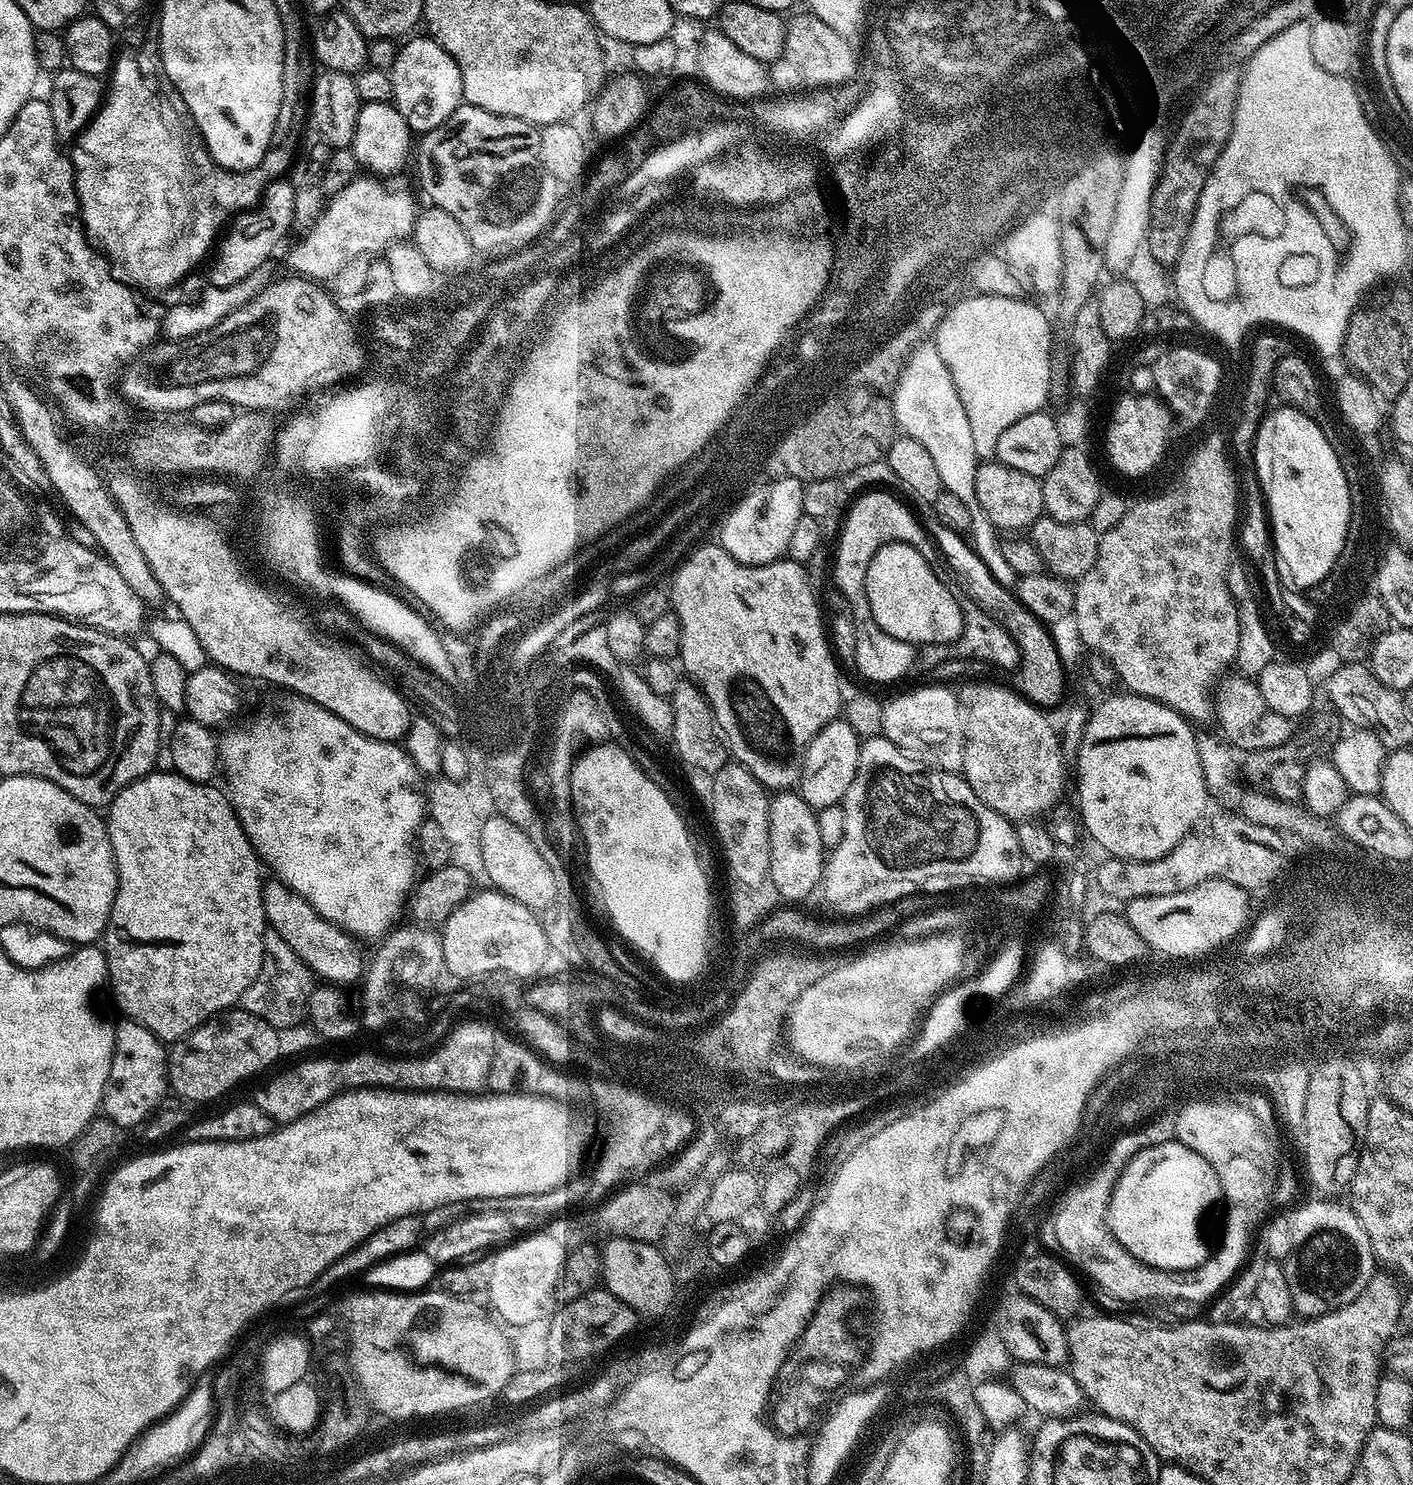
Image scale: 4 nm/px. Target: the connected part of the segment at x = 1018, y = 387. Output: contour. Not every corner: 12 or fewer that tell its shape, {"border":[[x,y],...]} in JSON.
{"border":[[1016,296],[978,302],[940,353],[981,461],[1045,407],[1052,328]]}

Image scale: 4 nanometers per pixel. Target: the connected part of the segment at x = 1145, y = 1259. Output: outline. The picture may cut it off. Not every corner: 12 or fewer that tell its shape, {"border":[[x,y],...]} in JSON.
{"border":[[1174,1139],[1113,1186],[1108,1224],[1143,1264],[1208,1259],[1204,1211],[1220,1179]]}

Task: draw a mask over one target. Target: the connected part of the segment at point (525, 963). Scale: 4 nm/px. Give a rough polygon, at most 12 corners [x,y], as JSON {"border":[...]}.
{"border":[[473,891],[443,924],[445,969],[539,977],[541,917]]}

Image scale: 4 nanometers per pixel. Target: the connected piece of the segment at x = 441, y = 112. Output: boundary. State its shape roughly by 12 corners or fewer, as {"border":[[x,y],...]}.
{"border":[[424,34],[405,39],[391,103],[413,133],[464,100],[454,58]]}

